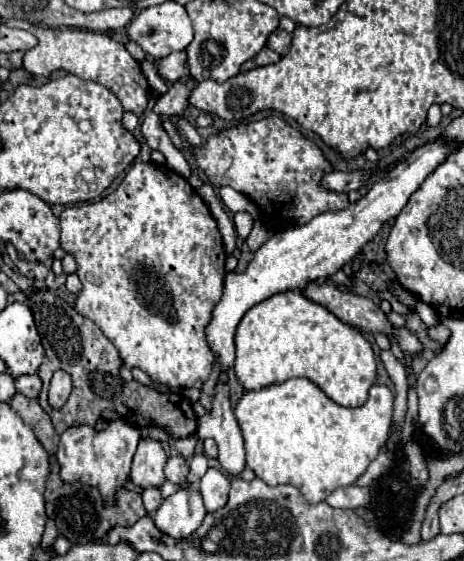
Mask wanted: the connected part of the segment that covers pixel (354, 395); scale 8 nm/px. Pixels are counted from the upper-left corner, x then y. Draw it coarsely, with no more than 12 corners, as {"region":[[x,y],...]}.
{"region":[[302,291],[246,311],[246,391],[306,377],[360,407],[376,383],[362,333]]}

